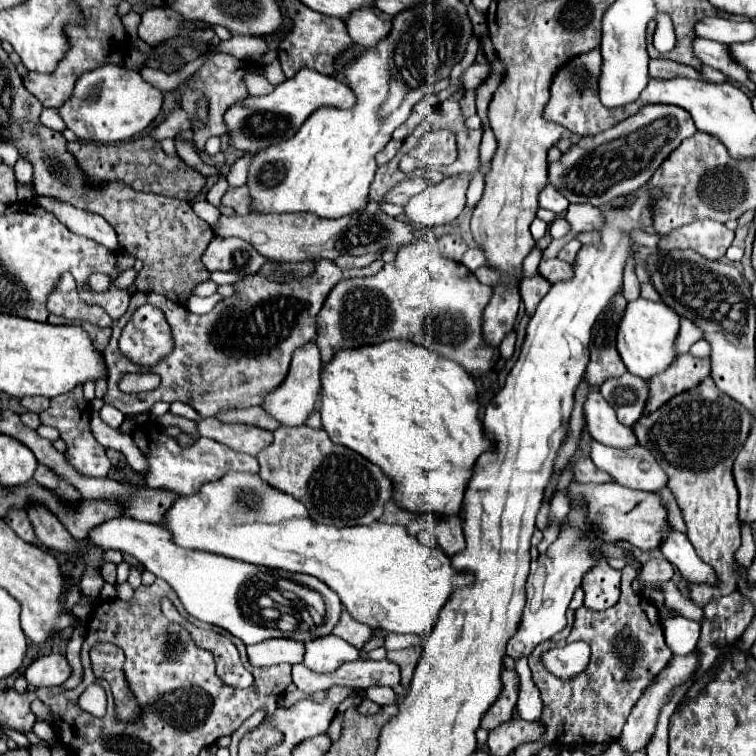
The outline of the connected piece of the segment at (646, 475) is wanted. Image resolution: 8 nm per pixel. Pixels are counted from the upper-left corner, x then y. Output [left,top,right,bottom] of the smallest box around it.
[591,440,667,492]

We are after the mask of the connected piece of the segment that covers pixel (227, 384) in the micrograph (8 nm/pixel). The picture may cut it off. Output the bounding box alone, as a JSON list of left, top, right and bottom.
[47,260,383,418]

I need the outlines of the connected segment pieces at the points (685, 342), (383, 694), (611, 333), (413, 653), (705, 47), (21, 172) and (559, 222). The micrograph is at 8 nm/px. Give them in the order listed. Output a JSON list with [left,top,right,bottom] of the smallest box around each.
[[675,318,701,354],[365,686,397,706],[585,294,627,388],[387,646,423,688],[693,38,755,90],[15,158,33,182],[549,218,571,238]]

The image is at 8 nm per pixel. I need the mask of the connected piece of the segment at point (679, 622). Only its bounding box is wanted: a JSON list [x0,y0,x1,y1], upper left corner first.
[663,616,701,654]

